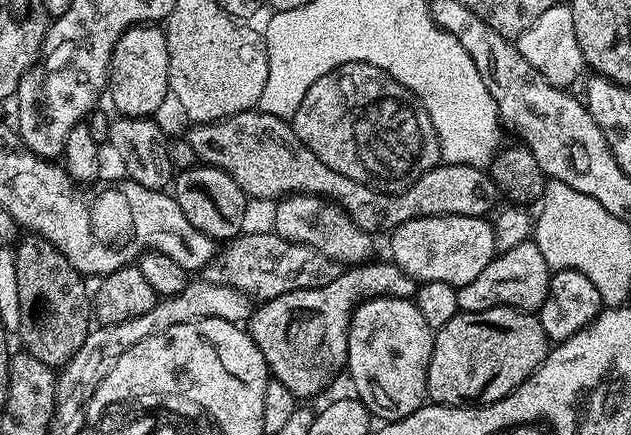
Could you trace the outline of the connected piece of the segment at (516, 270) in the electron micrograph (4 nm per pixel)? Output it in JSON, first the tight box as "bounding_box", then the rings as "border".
{"bounding_box":[458,239,552,312],"border":[[[533,239],[525,240],[512,250],[498,252],[493,260],[472,278],[472,282],[458,288],[458,307],[463,312],[483,312],[489,308],[520,308],[537,310],[541,308],[548,294],[552,269],[544,262],[537,243]]]}

